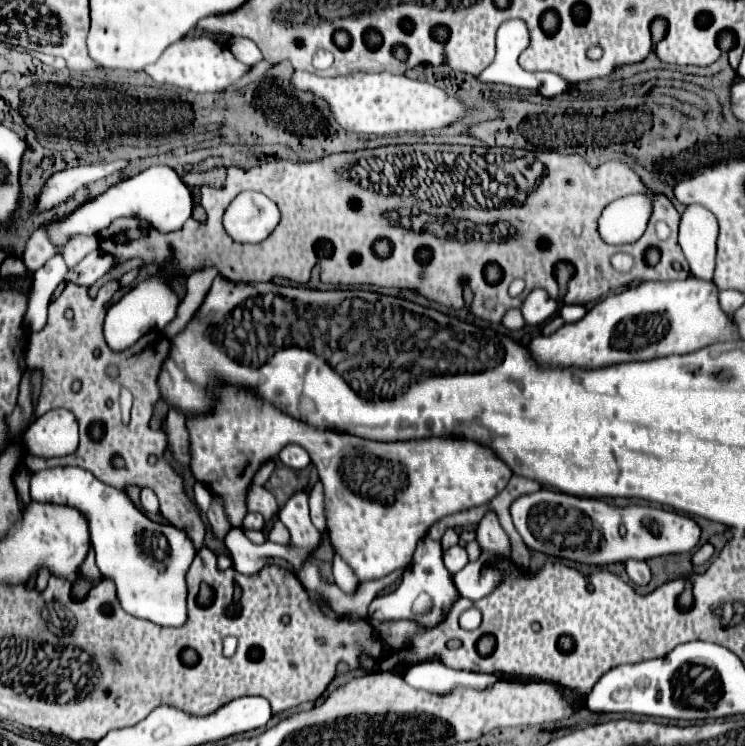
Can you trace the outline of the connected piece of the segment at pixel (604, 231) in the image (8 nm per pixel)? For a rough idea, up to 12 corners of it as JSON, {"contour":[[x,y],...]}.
{"contour":[[629,194],[599,218],[607,244],[631,244],[647,230],[655,196]]}

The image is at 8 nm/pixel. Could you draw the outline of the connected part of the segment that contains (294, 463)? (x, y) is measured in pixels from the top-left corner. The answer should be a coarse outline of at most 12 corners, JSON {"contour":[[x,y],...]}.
{"contour":[[297,444],[285,446],[279,460],[293,470],[311,463],[309,454]]}

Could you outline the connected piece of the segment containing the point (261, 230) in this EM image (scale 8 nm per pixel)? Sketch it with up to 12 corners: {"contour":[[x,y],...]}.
{"contour":[[241,192],[223,226],[237,242],[261,242],[279,222],[273,200]]}

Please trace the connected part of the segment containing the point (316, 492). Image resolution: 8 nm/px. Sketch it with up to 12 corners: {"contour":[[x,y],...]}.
{"contour":[[321,482],[309,492],[311,522],[325,530],[325,494]]}

